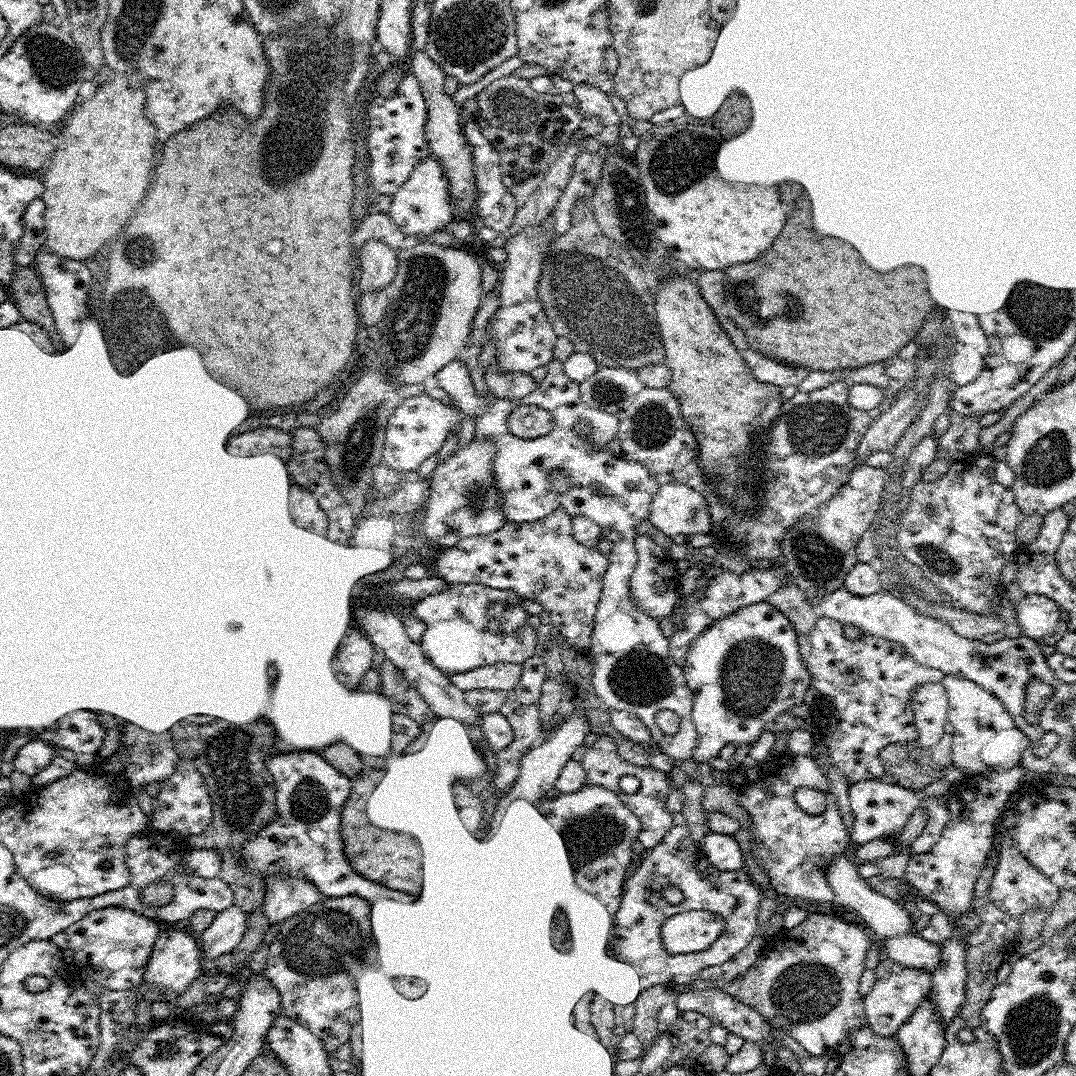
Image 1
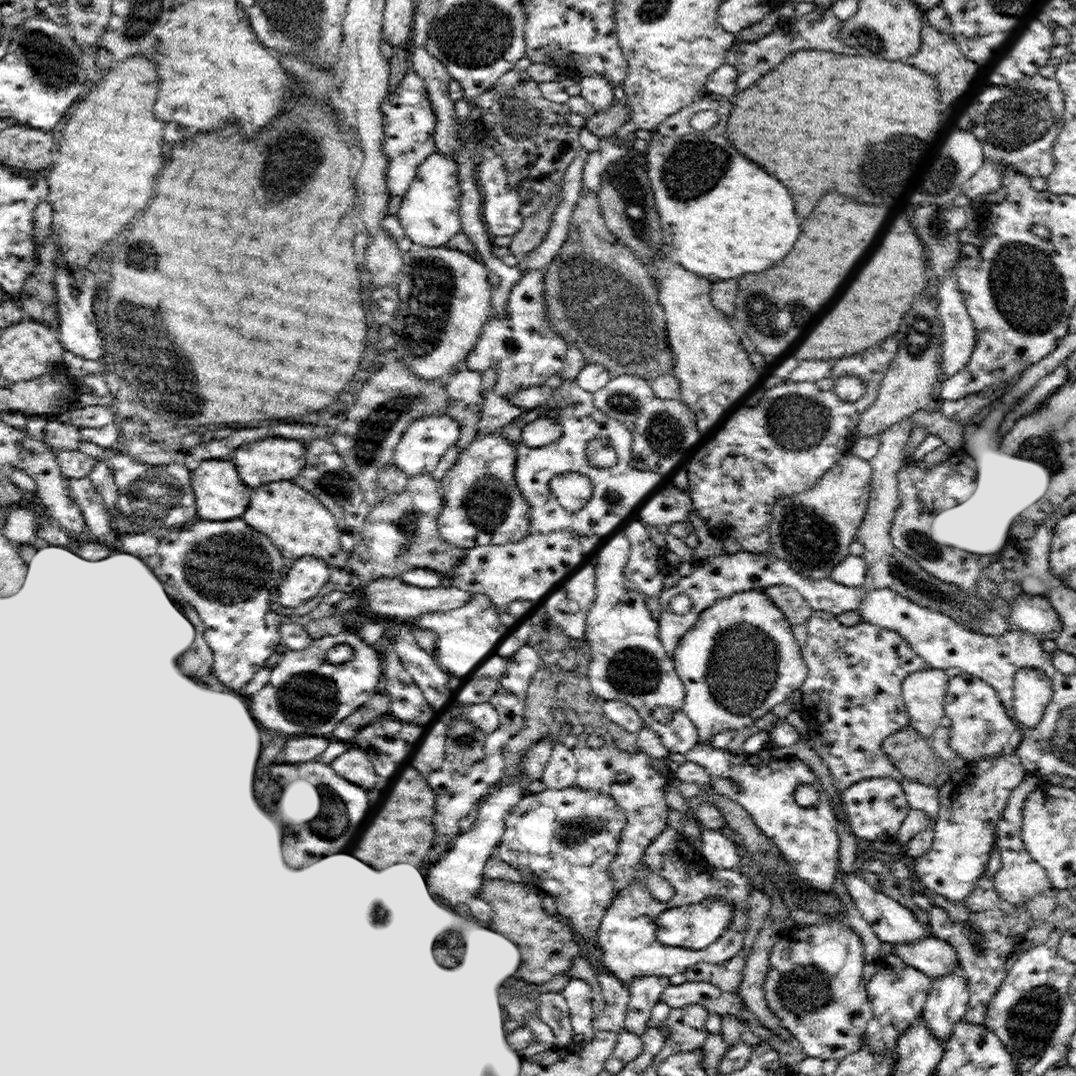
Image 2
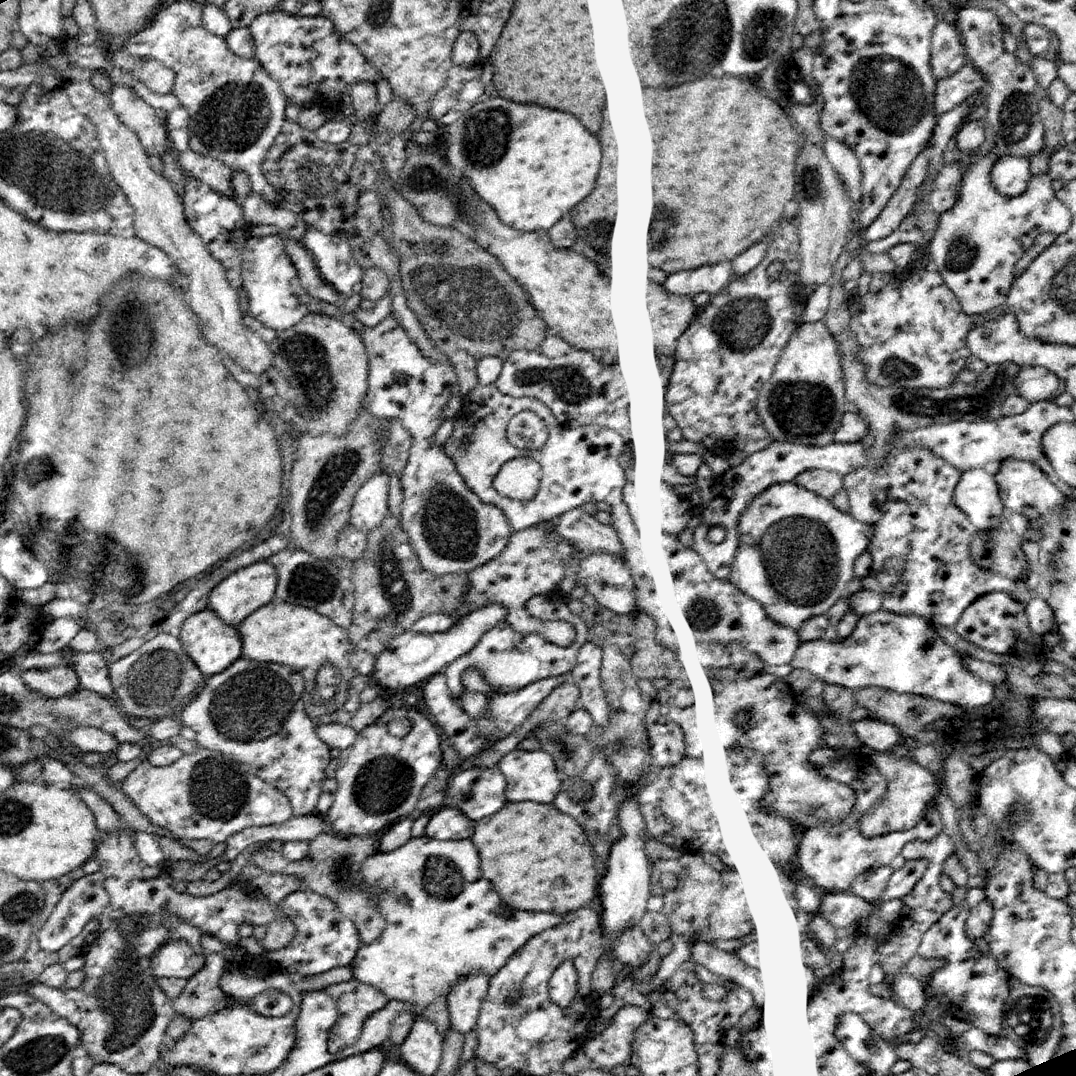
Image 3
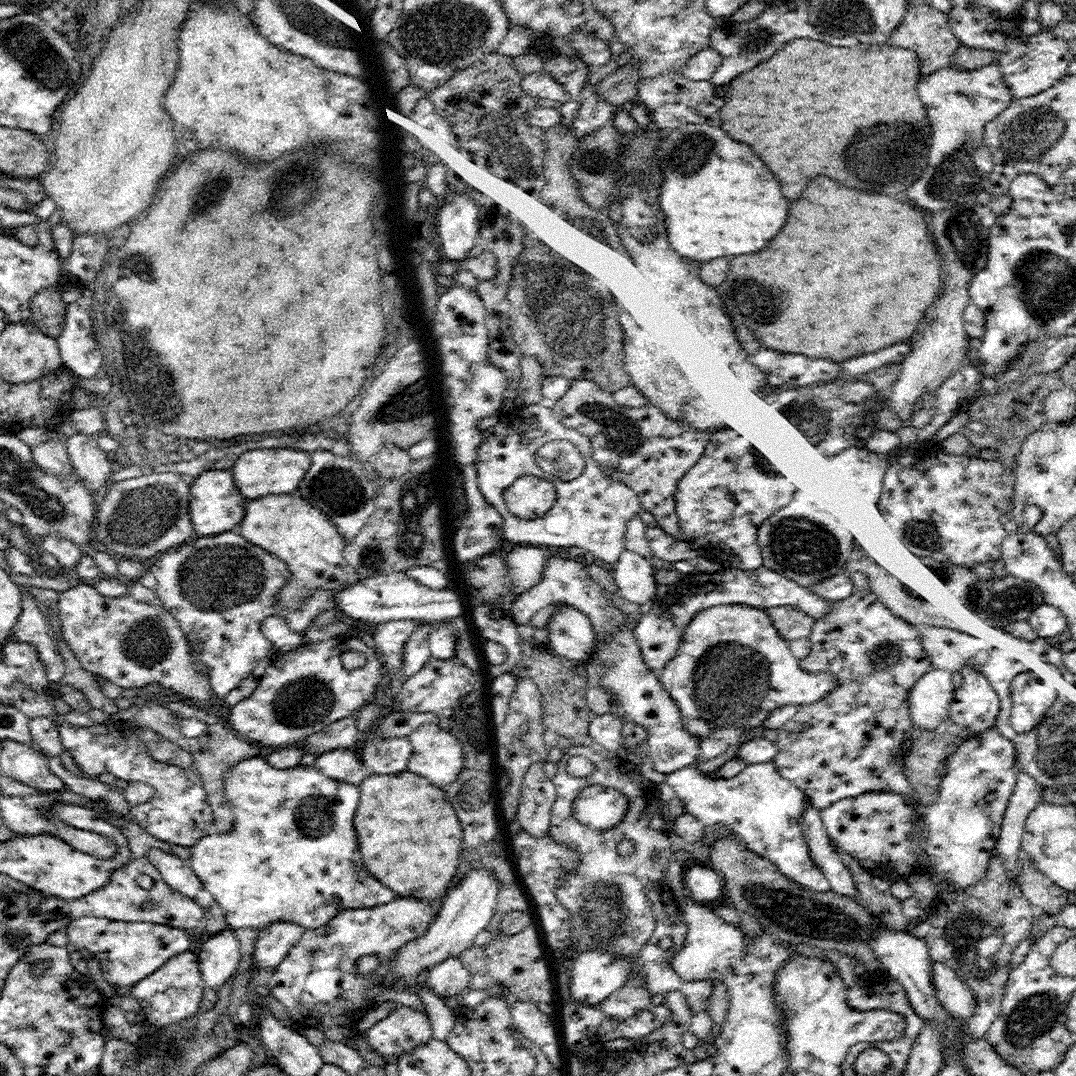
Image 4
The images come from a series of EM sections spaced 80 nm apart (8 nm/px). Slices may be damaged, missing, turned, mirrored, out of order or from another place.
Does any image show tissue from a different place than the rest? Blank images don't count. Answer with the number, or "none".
none

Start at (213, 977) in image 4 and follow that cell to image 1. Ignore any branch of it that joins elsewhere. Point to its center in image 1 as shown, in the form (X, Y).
(224, 936)

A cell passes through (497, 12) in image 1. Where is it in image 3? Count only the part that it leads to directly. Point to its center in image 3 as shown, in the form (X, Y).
(235, 108)

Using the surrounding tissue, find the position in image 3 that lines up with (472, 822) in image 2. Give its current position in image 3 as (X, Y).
(615, 827)

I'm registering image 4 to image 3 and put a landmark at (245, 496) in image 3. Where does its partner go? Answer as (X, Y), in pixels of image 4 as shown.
(316, 381)

